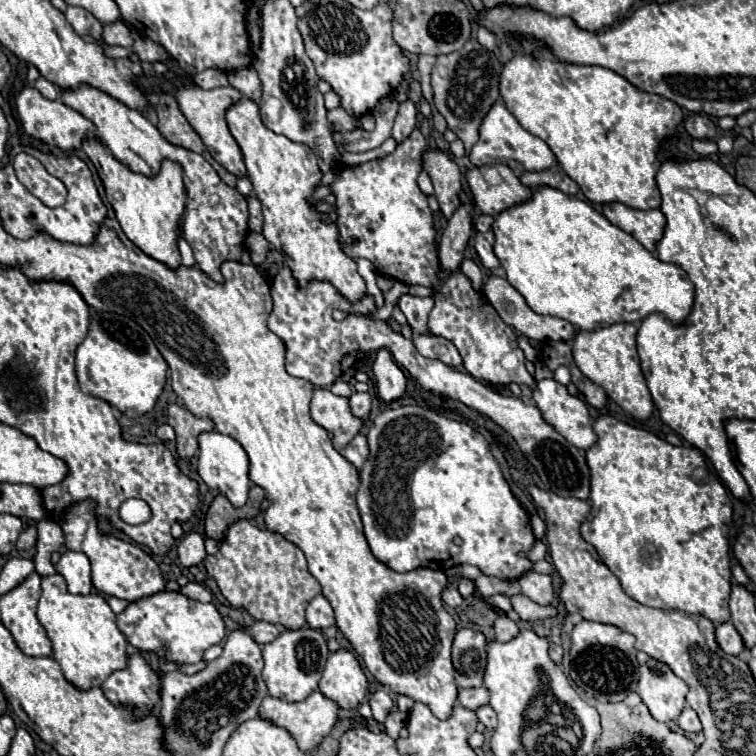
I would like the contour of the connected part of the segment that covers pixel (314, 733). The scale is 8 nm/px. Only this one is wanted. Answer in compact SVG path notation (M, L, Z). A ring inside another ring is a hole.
M320 690L312 692L306 700L302 702L286 702L286 700L280 700L280 698L272 698L272 696L266 696L262 706L260 706L260 714L268 720L272 720L274 724L286 728L294 740L298 742L298 748L308 752L308 750L314 750L322 738L326 738L326 734L330 734L336 718L338 718L338 704L330 698L326 698Z

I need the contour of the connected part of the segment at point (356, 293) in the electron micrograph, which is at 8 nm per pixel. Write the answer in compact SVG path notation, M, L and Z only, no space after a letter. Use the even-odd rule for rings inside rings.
M240 98L236 104L232 104L226 110L226 122L230 134L244 154L244 164L254 186L254 194L262 202L262 234L280 254L288 258L286 264L292 268L292 274L298 278L300 286L306 286L306 282L312 278L328 280L350 302L362 298L366 294L366 284L356 272L356 262L342 252L338 244L336 224L324 224L324 214L318 214L306 204L306 196L314 192L316 184L322 178L318 164L314 164L314 152L310 146L294 142L266 128L260 118L260 108L252 98Z

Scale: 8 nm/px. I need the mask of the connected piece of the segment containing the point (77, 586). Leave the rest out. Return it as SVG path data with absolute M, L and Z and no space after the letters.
M66 550L56 564L56 572L60 572L66 578L68 592L72 594L90 594L92 592L92 572L90 572L90 560L84 552Z

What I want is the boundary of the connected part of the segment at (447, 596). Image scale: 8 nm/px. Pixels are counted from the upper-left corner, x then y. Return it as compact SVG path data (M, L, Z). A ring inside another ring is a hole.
M450 584L450 586L444 588L442 600L444 600L448 606L452 606L452 608L456 608L456 606L462 604L462 596L460 596L460 592L458 592L458 588L456 588L454 584Z

